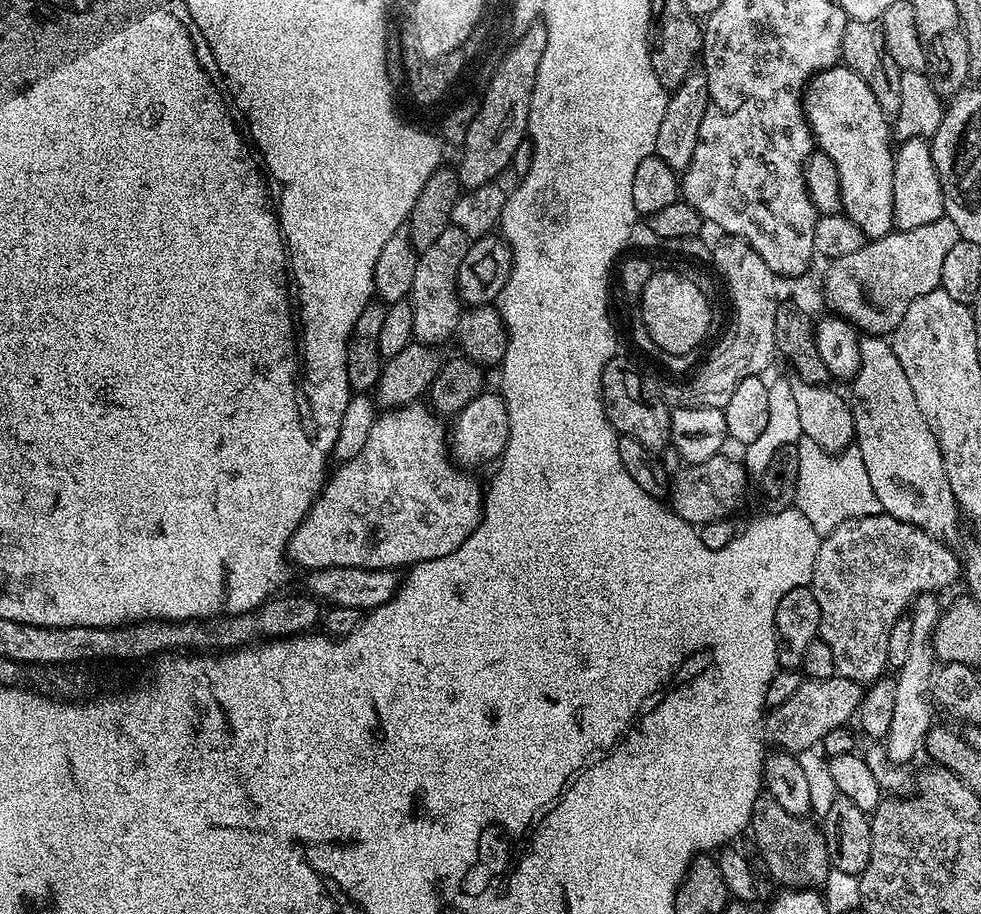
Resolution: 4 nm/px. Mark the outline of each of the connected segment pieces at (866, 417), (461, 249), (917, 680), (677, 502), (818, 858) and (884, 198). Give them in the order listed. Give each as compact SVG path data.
M861 335L860 365L850 381L850 387L852 420L856 424L854 446L861 452L862 462L865 463L874 494L878 496L883 511L902 522L918 526L923 532L929 532L935 540L952 542L960 532L962 512L954 498L954 490L950 490L950 482L946 478L942 450L922 410L918 410L918 398L914 398L914 389L906 378L906 370L902 370L902 362L898 362L898 354L894 354L891 343L883 335Z
M450 226L442 230L439 238L430 245L430 250L419 253L410 293L410 303L414 314L412 334L419 343L440 346L447 336L449 339L455 333L462 311L456 279L458 270L462 266L462 258L466 258L469 243L470 237L462 229Z
M921 594L916 597L910 609L912 629L910 630L910 655L906 662L895 673L896 689L894 690L894 715L890 721L888 735L882 741L883 748L888 753L888 759L894 764L907 765L908 760L921 751L928 731L934 726L932 720L933 701L930 699L930 681L938 667L936 651L932 649L932 635L940 621L942 604L936 601L932 594Z
M727 454L706 458L706 462L684 464L681 472L670 480L670 507L686 523L693 526L709 524L731 517L732 511L744 500L744 491L750 483L750 475L739 459L731 460Z
M761 795L754 802L752 811L752 823L750 825L750 837L756 843L768 872L784 884L785 889L795 890L797 888L819 889L827 878L830 869L828 862L828 847L823 831L816 828L810 822L807 815L795 816L784 810L778 802L767 795Z
M837 66L809 79L803 101L815 147L825 152L838 170L843 215L850 217L869 241L888 235L894 228L896 158L890 120L878 106L878 98L857 72Z

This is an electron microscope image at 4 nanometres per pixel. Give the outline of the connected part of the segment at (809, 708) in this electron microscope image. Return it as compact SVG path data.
M834 675L821 680L805 679L798 691L782 706L771 709L762 725L763 731L776 743L781 752L799 754L808 748L816 748L830 734L830 730L843 728L848 719L855 717L860 711L860 703L865 689L856 680L842 675Z

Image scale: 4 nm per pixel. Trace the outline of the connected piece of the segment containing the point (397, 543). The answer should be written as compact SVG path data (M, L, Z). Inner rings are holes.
M424 402L377 415L362 450L358 450L354 458L343 461L340 469L327 477L303 522L293 527L292 541L286 545L291 559L295 563L297 560L304 570L334 566L404 570L458 550L480 525L484 498L482 484L471 476L473 473L450 459L450 436L443 423L445 421Z

